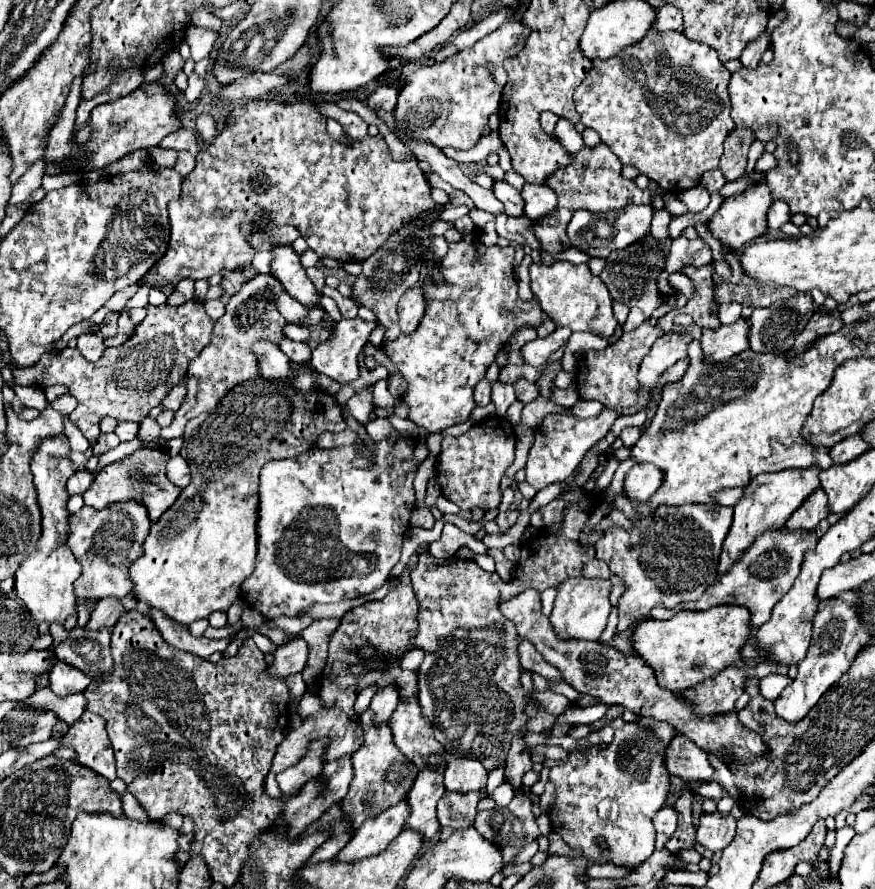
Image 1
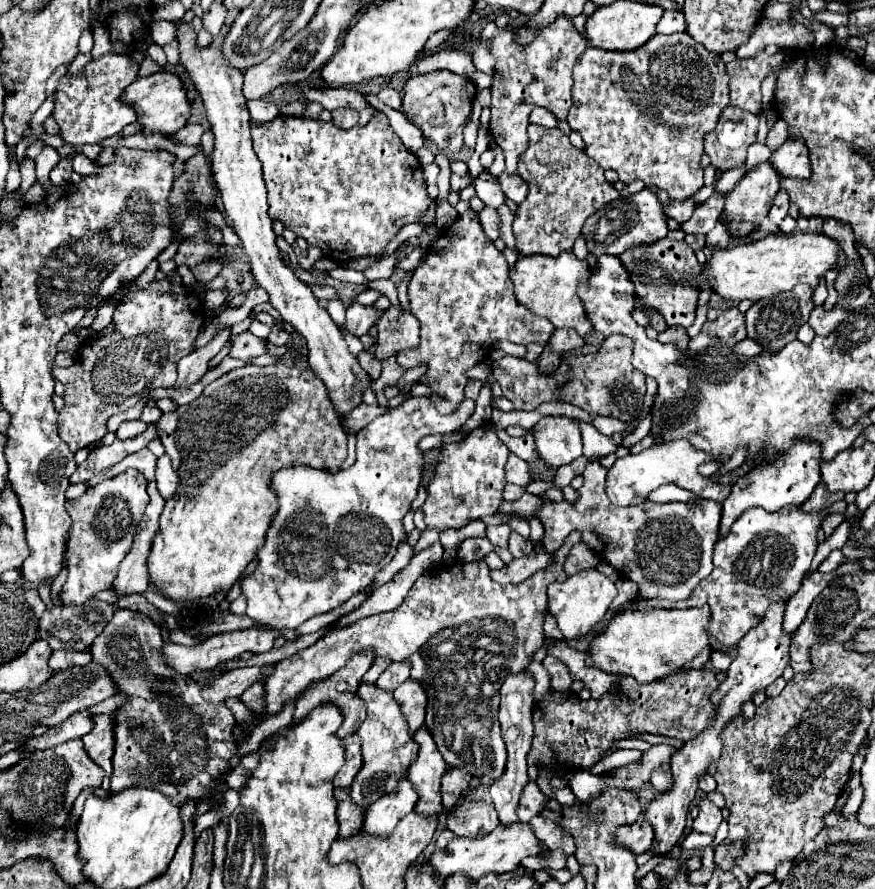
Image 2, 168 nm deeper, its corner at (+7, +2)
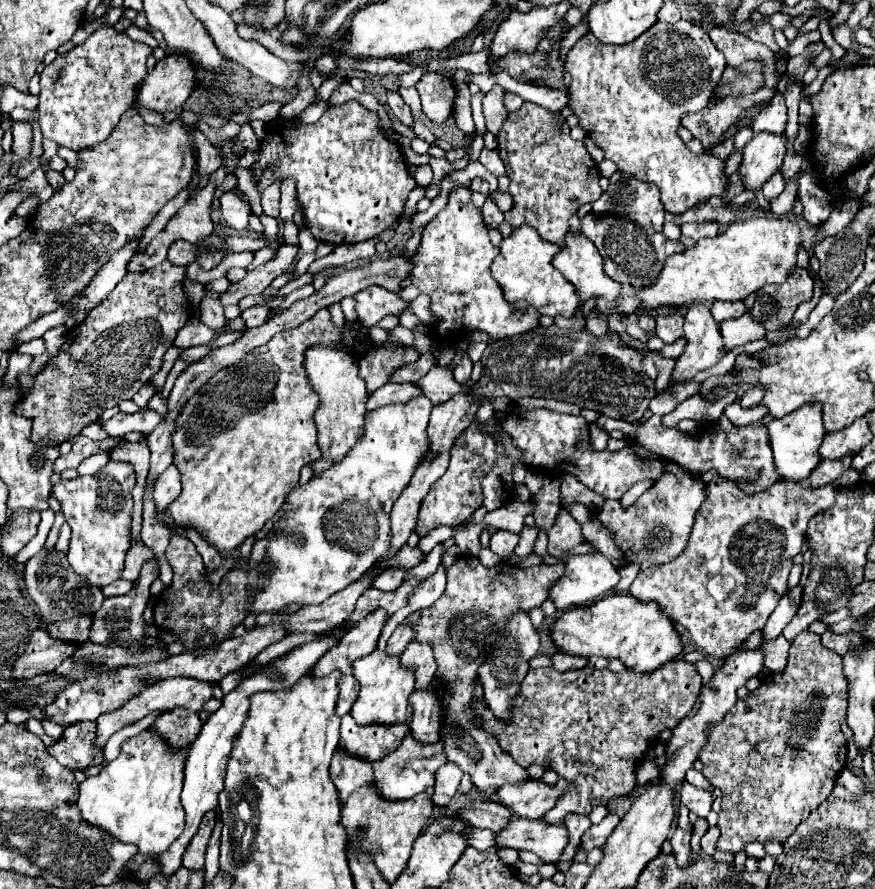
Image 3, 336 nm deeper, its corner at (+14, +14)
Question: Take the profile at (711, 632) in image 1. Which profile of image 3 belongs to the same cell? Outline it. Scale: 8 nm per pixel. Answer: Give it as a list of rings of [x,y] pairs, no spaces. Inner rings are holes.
[[[608,595],[592,605],[564,611],[552,623],[550,637],[560,653],[620,659],[634,673],[658,669],[682,653],[682,643],[672,621],[662,615],[656,603],[640,605],[632,595]]]

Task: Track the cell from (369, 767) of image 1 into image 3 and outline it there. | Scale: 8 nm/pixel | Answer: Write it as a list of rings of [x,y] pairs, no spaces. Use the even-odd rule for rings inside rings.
[[[372,651],[370,655],[354,661],[354,677],[360,681],[358,697],[350,709],[350,715],[360,725],[384,723],[392,725],[396,721],[408,721],[412,717],[412,707],[408,703],[410,693],[414,691],[414,669],[404,669],[400,657],[392,657],[386,651]]]

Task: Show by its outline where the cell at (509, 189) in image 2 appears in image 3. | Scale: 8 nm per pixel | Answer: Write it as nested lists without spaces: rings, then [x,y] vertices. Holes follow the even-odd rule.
[[[482,149],[482,151],[480,151],[478,161],[480,161],[480,163],[482,163],[482,165],[492,173],[492,175],[496,175],[496,177],[500,177],[500,175],[504,175],[504,173],[506,173],[504,163],[502,163],[502,159],[498,157],[498,151]]]

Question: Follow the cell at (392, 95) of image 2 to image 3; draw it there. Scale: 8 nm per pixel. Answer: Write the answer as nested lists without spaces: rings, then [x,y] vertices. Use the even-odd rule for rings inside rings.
[[[388,91],[388,97],[386,97],[386,103],[390,105],[390,109],[392,109],[392,113],[394,113],[394,117],[402,123],[402,125],[406,125],[406,127],[414,127],[414,117],[412,117],[412,113],[410,113],[410,107],[402,101],[402,97],[398,95],[398,93],[394,93],[394,91]]]

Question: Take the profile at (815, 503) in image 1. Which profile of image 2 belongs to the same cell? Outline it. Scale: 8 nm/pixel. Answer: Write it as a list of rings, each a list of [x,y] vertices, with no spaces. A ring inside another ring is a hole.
[[[819,483],[815,487],[815,493],[803,503],[803,509],[805,511],[823,511],[823,509],[829,509],[833,503],[841,501],[845,493],[827,493],[825,485]]]

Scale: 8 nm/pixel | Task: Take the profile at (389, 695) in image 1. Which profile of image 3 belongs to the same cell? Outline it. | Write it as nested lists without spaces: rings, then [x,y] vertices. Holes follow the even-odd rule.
[[[414,613],[410,615],[408,619],[404,619],[398,629],[392,633],[392,637],[388,639],[388,645],[386,645],[386,653],[390,655],[402,655],[402,651],[406,649],[406,645],[414,639],[412,637],[412,629],[408,629],[408,621],[416,621],[416,617],[420,617],[420,613]]]

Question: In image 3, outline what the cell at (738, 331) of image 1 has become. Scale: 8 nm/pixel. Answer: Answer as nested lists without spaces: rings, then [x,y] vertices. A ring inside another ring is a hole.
[[[732,301],[732,303],[712,303],[712,317],[722,323],[728,319],[736,319],[740,315],[746,313],[746,305],[744,301]]]

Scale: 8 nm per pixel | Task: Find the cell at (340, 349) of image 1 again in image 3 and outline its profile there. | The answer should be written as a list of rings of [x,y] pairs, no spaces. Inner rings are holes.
[[[374,285],[372,289],[364,289],[354,297],[356,297],[358,319],[366,327],[374,327],[386,315],[400,317],[408,309],[408,301],[404,301],[398,293],[392,293],[378,285]]]

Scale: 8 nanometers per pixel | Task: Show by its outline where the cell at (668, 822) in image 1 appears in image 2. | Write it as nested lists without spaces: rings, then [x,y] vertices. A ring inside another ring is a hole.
[[[643,819],[635,821],[635,825],[625,825],[617,833],[617,843],[627,845],[635,855],[645,853],[653,845],[653,841],[655,841],[655,831]]]

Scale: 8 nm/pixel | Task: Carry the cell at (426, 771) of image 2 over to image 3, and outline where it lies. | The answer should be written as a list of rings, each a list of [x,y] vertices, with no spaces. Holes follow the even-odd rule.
[[[432,683],[428,685],[428,689],[414,691],[410,695],[410,705],[414,709],[410,719],[410,733],[414,739],[426,743],[434,743],[440,739],[440,723],[444,719],[440,695],[432,693],[430,687]]]

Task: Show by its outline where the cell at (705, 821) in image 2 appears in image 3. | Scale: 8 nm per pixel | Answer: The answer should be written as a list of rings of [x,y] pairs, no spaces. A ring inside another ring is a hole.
[[[682,783],[682,789],[680,789],[680,801],[690,809],[694,811],[698,817],[706,817],[710,813],[710,805],[712,805],[712,795],[710,791],[706,789],[700,789],[700,787],[694,787],[690,783]]]

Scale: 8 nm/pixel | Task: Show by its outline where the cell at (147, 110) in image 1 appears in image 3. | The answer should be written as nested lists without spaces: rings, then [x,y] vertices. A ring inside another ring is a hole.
[[[182,53],[182,61],[178,61],[178,55],[168,55],[156,63],[154,71],[148,73],[138,89],[138,105],[156,113],[180,111],[196,85],[198,79],[192,59],[186,53]]]

